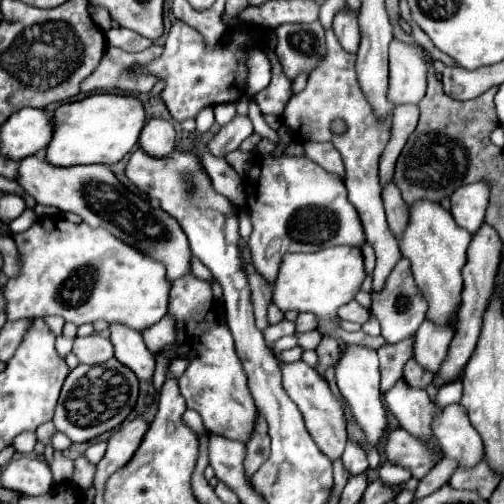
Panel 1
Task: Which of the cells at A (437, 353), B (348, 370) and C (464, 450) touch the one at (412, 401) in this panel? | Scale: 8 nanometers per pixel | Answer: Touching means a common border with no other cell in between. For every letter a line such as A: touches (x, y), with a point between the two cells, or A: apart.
A: apart
B: touches (384, 401)
C: touches (432, 423)

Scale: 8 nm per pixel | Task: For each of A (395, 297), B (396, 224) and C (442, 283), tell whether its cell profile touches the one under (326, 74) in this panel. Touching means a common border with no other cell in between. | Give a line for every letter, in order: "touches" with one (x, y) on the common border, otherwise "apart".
A: touches (387, 277)
B: touches (385, 214)
C: touches (399, 248)

